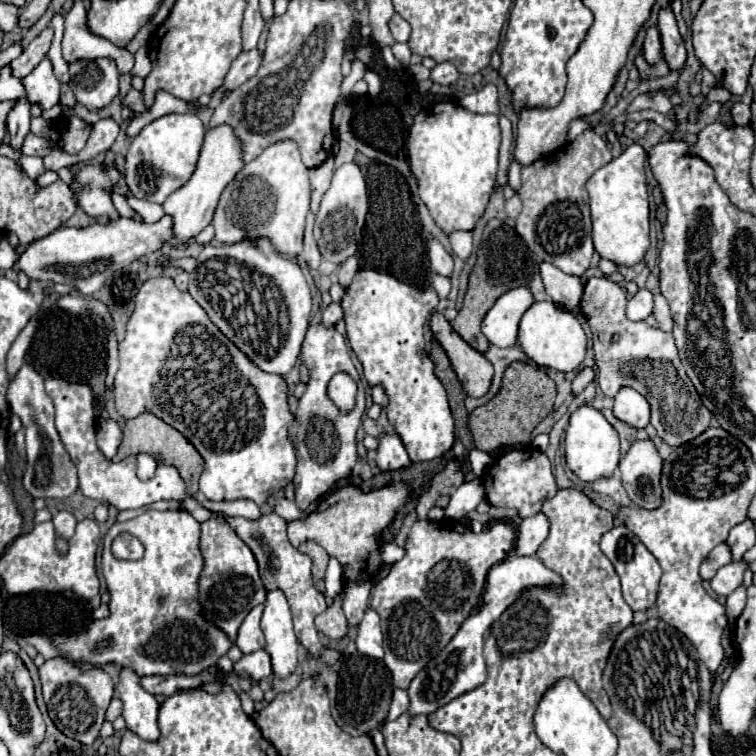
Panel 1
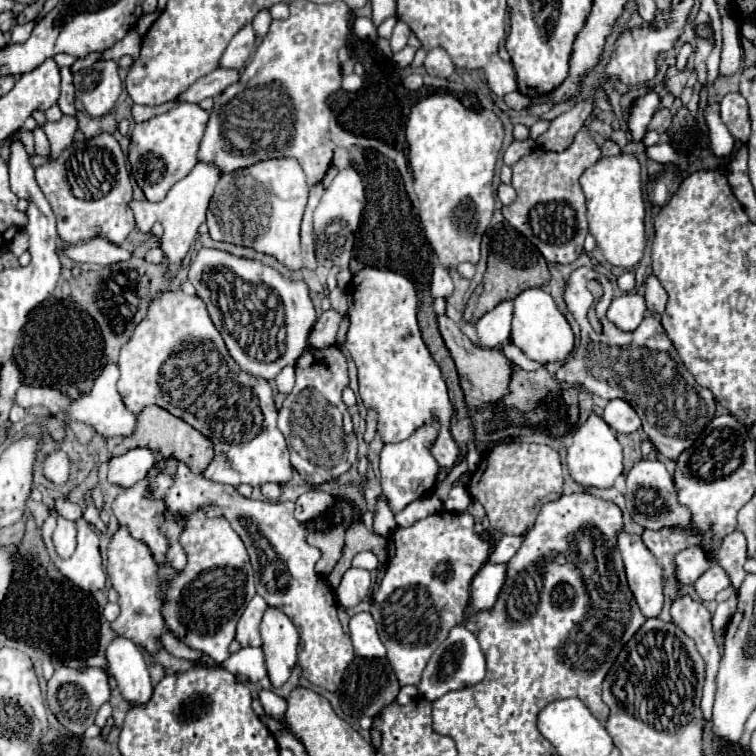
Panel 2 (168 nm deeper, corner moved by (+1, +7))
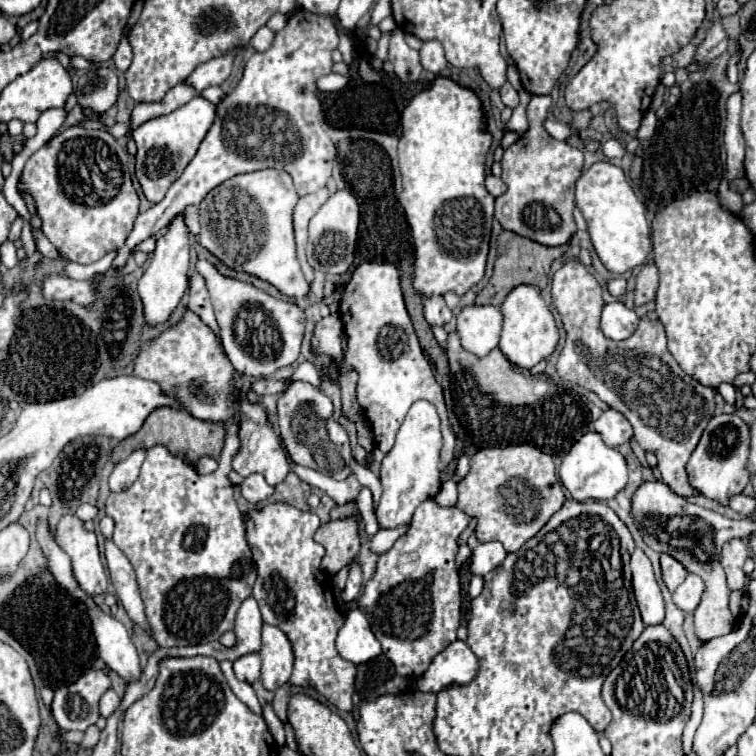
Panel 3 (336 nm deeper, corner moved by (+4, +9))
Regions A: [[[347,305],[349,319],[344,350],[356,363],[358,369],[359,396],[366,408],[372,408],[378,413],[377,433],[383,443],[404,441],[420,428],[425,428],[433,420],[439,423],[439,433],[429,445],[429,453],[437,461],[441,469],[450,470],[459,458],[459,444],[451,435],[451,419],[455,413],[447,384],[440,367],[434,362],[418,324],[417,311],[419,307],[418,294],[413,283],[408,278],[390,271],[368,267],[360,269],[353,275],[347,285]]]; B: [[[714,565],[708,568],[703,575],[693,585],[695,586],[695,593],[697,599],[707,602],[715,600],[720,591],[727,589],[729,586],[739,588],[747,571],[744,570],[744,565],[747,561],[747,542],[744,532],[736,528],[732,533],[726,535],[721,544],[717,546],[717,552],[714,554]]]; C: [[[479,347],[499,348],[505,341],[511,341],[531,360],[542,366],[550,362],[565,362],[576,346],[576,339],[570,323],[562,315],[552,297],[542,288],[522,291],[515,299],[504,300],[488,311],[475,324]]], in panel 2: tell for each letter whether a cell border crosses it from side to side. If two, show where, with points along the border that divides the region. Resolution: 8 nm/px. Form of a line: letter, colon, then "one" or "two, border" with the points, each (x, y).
A: one
B: two, border (715, 562), (729, 574), (731, 585)
C: two, border (513, 300), (511, 320), (509, 339)

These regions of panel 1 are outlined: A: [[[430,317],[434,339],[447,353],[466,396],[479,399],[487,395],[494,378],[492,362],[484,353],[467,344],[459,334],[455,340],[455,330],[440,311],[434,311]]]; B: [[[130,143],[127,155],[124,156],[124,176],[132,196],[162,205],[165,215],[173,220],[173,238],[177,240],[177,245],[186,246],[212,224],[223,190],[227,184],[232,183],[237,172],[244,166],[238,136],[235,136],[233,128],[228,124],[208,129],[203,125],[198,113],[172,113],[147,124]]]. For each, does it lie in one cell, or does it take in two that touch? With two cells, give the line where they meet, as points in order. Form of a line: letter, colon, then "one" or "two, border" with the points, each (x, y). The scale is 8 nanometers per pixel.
A: one
B: two, border (207, 128), (194, 170), (187, 181), (175, 189), (161, 204)

